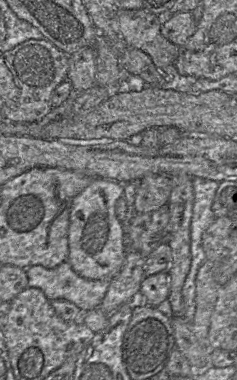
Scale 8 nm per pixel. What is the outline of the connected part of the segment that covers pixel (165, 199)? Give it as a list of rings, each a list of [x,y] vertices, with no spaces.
[[[147,175],[142,178],[138,193],[136,194],[135,207],[138,213],[152,213],[162,207],[168,207],[174,178],[167,175]]]

